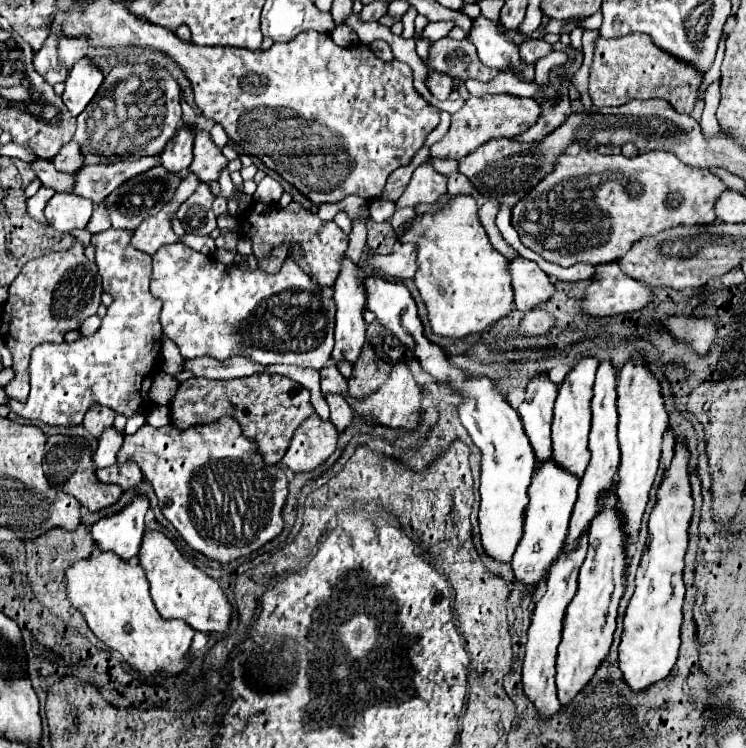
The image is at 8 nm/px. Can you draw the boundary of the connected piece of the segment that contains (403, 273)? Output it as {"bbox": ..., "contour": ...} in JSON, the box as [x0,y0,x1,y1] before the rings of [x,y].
{"bbox":[370,244,418,280],"contour":[[[400,244],[392,254],[388,256],[370,256],[370,264],[380,270],[382,274],[392,274],[386,276],[388,280],[404,280],[404,278],[414,278],[418,264],[416,264],[416,246],[414,244]]]}

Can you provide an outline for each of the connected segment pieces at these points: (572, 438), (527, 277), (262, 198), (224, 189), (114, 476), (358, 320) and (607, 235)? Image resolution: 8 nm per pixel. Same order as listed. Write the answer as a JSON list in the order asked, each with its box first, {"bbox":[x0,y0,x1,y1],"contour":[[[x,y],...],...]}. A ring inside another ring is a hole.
[{"bbox":[552,358,598,478],"contour":[[[584,358],[578,366],[566,376],[564,384],[560,386],[556,406],[554,406],[554,422],[552,422],[552,448],[554,448],[554,462],[564,468],[566,472],[582,478],[586,466],[590,462],[588,450],[588,432],[592,426],[592,410],[590,400],[594,396],[594,376],[598,370],[598,362],[594,358]]]},{"bbox":[510,258,554,310],"contour":[[[516,258],[516,262],[510,262],[510,274],[514,288],[514,304],[518,310],[534,310],[536,306],[552,298],[554,284],[540,270],[538,264],[526,258]]]},{"bbox":[254,176,284,204],"contour":[[[266,176],[266,178],[258,184],[258,188],[256,188],[256,192],[254,192],[254,200],[256,200],[256,202],[262,202],[262,204],[276,204],[276,202],[280,200],[282,192],[284,192],[282,186],[280,186],[274,178]]]},{"bbox":[220,170,234,198],"contour":[[[224,170],[222,172],[222,176],[220,176],[220,192],[222,192],[222,196],[224,198],[232,198],[234,196],[234,184],[232,184],[232,180],[230,180],[230,172],[228,170]]]},{"bbox":[96,462,144,490],"contour":[[[126,462],[122,466],[112,464],[108,468],[100,468],[100,470],[96,470],[96,476],[100,482],[118,484],[122,490],[132,490],[144,480],[140,468],[134,462]]]},{"bbox":[332,258,366,364],"contour":[[[344,258],[342,262],[342,272],[340,278],[336,280],[334,286],[334,302],[336,302],[336,346],[332,350],[332,358],[334,362],[348,362],[348,364],[356,364],[366,340],[366,322],[362,318],[364,312],[364,280],[360,278],[362,268],[356,266],[354,262],[350,262],[348,258]]]},{"bbox":[512,150,730,268],"contour":[[[580,150],[576,156],[570,156],[570,154],[562,154],[556,164],[554,164],[554,170],[550,174],[546,174],[514,208],[512,208],[512,226],[516,228],[522,244],[526,248],[530,248],[532,252],[540,254],[544,260],[548,262],[554,262],[554,264],[560,264],[564,268],[568,266],[574,266],[578,262],[586,262],[586,264],[606,264],[606,262],[616,262],[620,260],[626,250],[640,238],[644,236],[652,236],[652,234],[658,234],[662,230],[668,230],[668,228],[674,228],[674,226],[682,226],[682,224],[712,224],[716,222],[716,212],[714,212],[714,204],[716,200],[720,198],[720,194],[724,190],[730,190],[718,176],[714,176],[710,170],[704,170],[704,168],[692,168],[692,166],[686,166],[682,160],[676,158],[676,154],[670,154],[670,152],[664,152],[664,150],[652,150],[652,152],[644,152],[644,154],[638,154],[634,158],[628,158],[624,154],[618,154],[618,156],[602,156],[598,152],[588,152],[588,150]]]}]

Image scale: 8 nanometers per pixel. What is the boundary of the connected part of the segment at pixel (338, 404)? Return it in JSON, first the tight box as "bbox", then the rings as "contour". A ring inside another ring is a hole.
{"bbox":[328,398,352,434],"contour":[[[328,398],[330,406],[330,422],[336,426],[338,434],[342,434],[352,424],[352,408],[344,402],[344,398]]]}

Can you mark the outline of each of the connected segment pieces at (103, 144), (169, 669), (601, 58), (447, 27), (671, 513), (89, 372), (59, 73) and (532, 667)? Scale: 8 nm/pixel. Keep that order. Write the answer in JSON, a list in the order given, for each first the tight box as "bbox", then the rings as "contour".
[{"bbox":[74,64,182,164],"contour":[[[116,64],[104,78],[96,98],[78,116],[78,130],[74,140],[84,150],[86,164],[116,162],[120,158],[142,158],[160,154],[168,138],[180,126],[182,110],[178,96],[178,82],[162,68],[146,64]]]},{"bbox":[66,554,194,676],"contour":[[[100,554],[98,558],[90,556],[86,560],[76,562],[74,566],[70,566],[66,570],[66,586],[68,586],[68,600],[82,612],[90,630],[96,634],[96,638],[102,640],[110,650],[118,650],[122,654],[124,662],[132,670],[140,672],[142,676],[154,676],[158,672],[176,676],[188,668],[188,664],[192,660],[190,646],[192,646],[194,630],[186,622],[160,618],[160,614],[150,598],[148,578],[146,578],[142,566],[130,566],[128,562],[116,558],[116,554]]]},{"bbox":[588,34,702,114],"contour":[[[632,34],[622,38],[598,38],[594,42],[594,60],[590,66],[588,92],[594,106],[622,106],[630,100],[658,98],[666,100],[676,112],[686,114],[698,100],[698,86],[702,74],[696,74],[690,66],[676,62],[676,58],[656,50],[644,34]]]},{"bbox":[422,20,456,42],"contour":[[[444,20],[444,22],[430,22],[430,24],[424,28],[422,38],[432,38],[432,40],[436,42],[436,40],[444,38],[444,36],[454,28],[454,26],[456,26],[456,22],[452,22],[452,20]]]},{"bbox":[618,444,692,692],"contour":[[[676,444],[670,468],[664,474],[658,490],[658,502],[648,522],[648,550],[644,552],[638,572],[636,590],[624,616],[624,632],[618,648],[618,666],[622,680],[632,692],[642,692],[662,682],[676,664],[682,626],[682,602],[684,602],[684,554],[688,546],[688,526],[692,518],[692,494],[688,482],[688,452],[682,444]]]},{"bbox":[10,230,162,426],"contour":[[[104,230],[96,234],[92,240],[96,244],[96,266],[102,276],[104,290],[112,294],[114,302],[108,306],[106,316],[102,318],[102,326],[92,336],[82,336],[80,340],[68,344],[40,344],[32,350],[30,360],[30,394],[26,402],[10,400],[10,408],[16,416],[28,420],[40,420],[50,426],[78,426],[84,420],[84,414],[94,406],[108,406],[116,414],[124,414],[130,418],[132,414],[146,412],[152,404],[150,388],[152,380],[160,368],[160,344],[162,344],[162,326],[160,326],[160,300],[152,298],[148,290],[148,274],[152,258],[130,244],[132,230]]]},{"bbox":[34,34,68,84],"contour":[[[50,34],[44,46],[34,54],[34,68],[48,84],[64,82],[68,76],[68,68],[58,60],[58,40],[58,34]]]},{"bbox":[522,536,588,720],"contour":[[[584,536],[584,542],[580,542],[580,550],[576,550],[576,554],[568,554],[568,556],[560,554],[556,564],[552,564],[552,570],[546,580],[546,592],[534,608],[530,630],[528,630],[526,658],[522,666],[522,686],[526,698],[534,704],[538,716],[544,720],[550,720],[556,714],[556,710],[560,710],[560,702],[556,698],[556,684],[554,684],[556,650],[562,640],[562,622],[564,622],[566,608],[578,590],[578,570],[586,558],[586,548],[588,548],[588,536]]]}]

